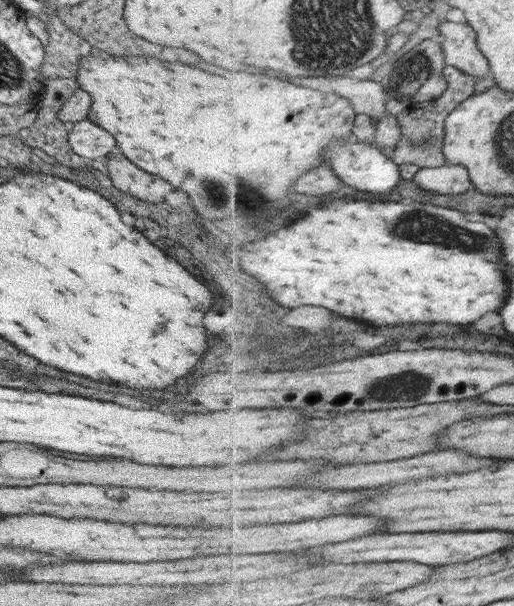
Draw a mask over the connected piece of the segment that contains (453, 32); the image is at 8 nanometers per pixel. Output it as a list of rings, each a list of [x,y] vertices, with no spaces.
[[[446,21],[440,25],[445,37],[440,43],[446,65],[456,66],[464,73],[478,77],[492,71],[489,57],[478,43],[478,30],[469,23]]]

